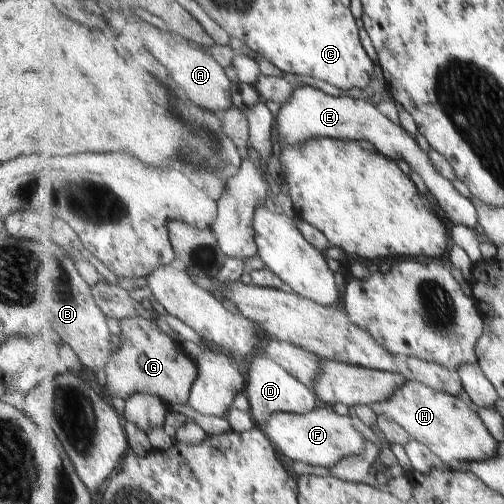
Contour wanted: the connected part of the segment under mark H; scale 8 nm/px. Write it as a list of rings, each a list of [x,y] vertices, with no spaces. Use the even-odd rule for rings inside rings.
[[[417,380],[407,382],[385,402],[375,402],[369,406],[378,416],[389,416],[399,422],[411,439],[425,443],[441,460],[445,460],[453,469],[463,469],[467,462],[485,462],[501,454],[501,442],[493,438],[478,410],[473,410],[457,395],[435,390]]]

